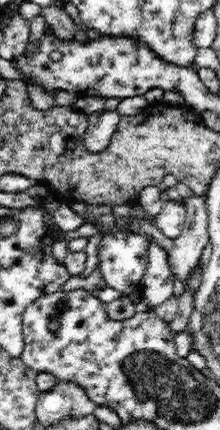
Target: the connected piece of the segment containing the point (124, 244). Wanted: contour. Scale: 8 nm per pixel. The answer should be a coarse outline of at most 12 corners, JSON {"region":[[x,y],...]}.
{"region":[[140,233],[104,236],[98,269],[122,295],[140,291],[148,241]]}

